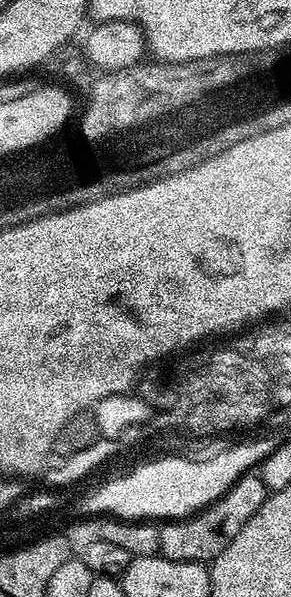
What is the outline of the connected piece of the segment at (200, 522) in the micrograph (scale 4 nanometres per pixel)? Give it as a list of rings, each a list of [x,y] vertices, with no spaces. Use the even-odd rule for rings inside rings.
[[[249,471],[243,477],[233,482],[231,486],[216,501],[212,501],[199,512],[183,519],[168,519],[159,526],[160,551],[159,556],[171,561],[199,561],[211,563],[216,560],[226,547],[254,519],[258,507],[270,496],[270,491],[264,486],[259,472]]]

